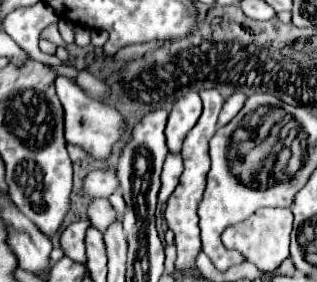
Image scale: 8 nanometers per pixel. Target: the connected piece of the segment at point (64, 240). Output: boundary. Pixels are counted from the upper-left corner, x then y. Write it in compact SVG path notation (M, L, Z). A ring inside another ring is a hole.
M89 221L79 223L79 225L69 225L69 229L63 229L61 239L59 239L65 257L83 265L85 265L85 233L89 225L91 225Z

